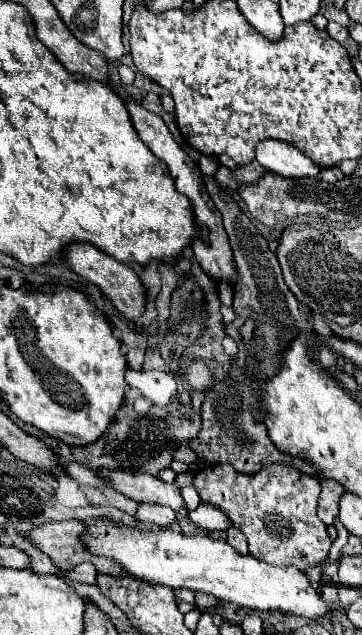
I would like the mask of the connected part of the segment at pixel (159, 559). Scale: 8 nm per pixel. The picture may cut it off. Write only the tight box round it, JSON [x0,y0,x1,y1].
[83,519,343,619]

